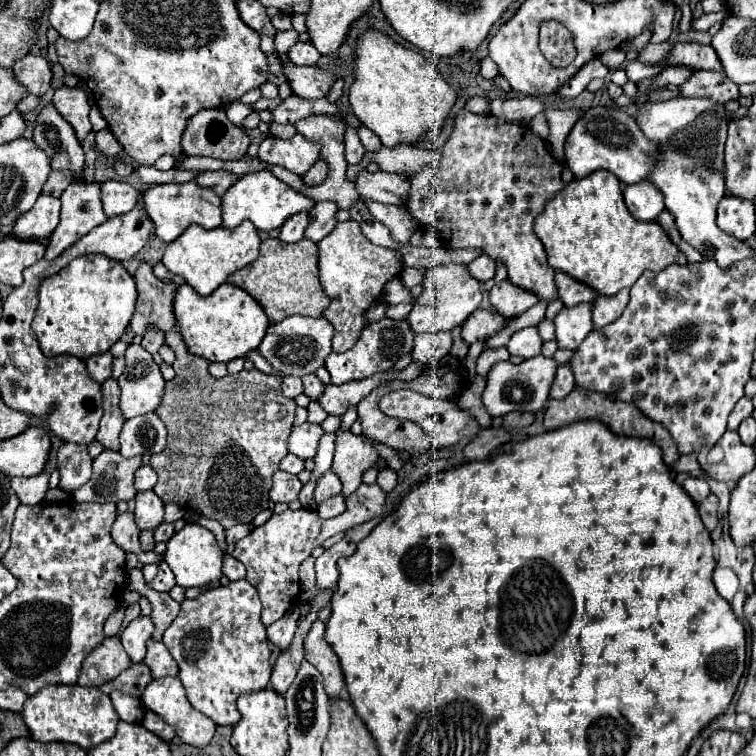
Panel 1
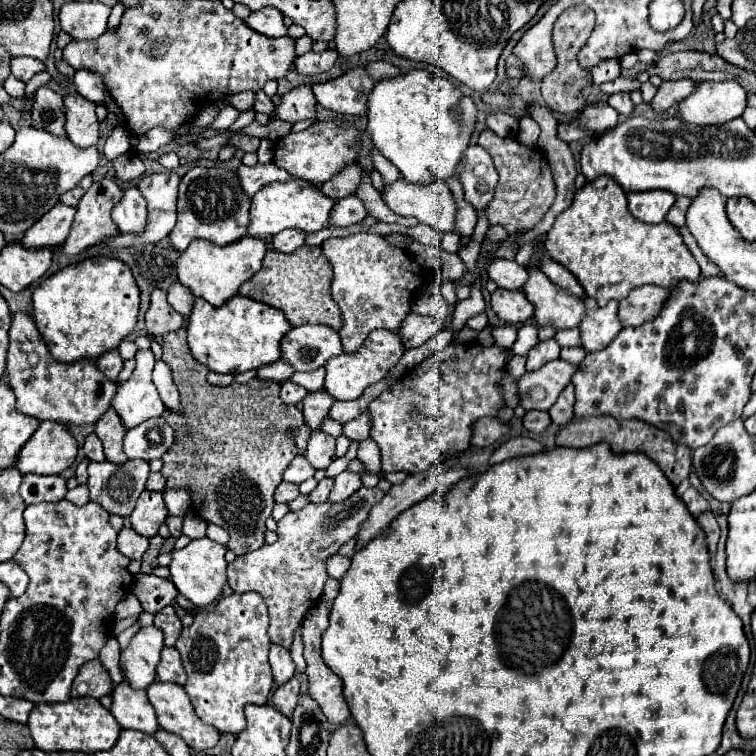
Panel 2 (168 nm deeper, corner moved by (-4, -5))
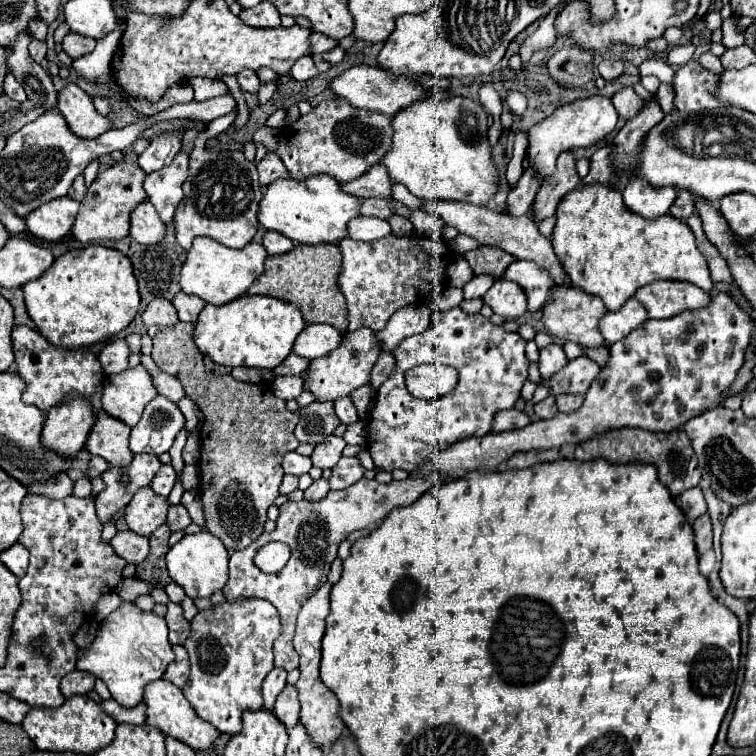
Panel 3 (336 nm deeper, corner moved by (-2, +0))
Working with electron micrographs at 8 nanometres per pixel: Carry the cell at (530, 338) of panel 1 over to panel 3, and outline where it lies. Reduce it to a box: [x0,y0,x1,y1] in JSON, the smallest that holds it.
[537,340,567,378]

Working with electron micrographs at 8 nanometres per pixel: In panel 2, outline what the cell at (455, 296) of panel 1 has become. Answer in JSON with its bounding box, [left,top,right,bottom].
[397,313,441,349]

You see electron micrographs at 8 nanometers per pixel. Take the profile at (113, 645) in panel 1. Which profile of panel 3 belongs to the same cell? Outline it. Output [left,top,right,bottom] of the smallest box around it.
[61,670,95,698]

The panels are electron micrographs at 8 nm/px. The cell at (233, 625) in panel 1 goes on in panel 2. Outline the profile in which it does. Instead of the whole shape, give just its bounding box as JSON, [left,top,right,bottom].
[177,593,273,733]

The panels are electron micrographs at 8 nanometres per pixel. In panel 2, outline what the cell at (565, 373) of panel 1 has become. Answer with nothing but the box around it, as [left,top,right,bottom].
[549,385,575,427]

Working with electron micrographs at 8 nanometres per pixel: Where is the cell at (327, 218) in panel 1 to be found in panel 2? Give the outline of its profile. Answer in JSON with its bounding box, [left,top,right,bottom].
[331,195,367,227]

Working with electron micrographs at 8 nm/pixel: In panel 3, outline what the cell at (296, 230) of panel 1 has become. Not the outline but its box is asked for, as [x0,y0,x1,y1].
[263,232,293,254]

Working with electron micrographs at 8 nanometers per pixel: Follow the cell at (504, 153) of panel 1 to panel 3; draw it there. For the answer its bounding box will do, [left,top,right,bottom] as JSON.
[541,286,605,348]

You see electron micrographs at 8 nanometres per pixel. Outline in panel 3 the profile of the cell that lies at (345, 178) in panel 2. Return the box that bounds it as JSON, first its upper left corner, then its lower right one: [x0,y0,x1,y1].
[341,164,391,198]

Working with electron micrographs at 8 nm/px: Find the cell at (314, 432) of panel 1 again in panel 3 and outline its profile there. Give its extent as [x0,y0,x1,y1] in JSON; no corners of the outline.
[311,434,345,470]

